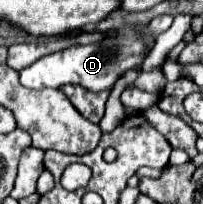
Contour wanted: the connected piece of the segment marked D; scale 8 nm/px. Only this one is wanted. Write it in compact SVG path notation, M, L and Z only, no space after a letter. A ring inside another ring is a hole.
M135 27L127 31L121 31L121 37L105 39L101 43L93 45L81 45L81 47L69 47L59 53L45 55L37 59L35 63L23 67L19 71L19 81L27 89L45 89L45 87L61 87L65 83L75 83L81 87L87 87L89 91L103 91L111 89L119 75L133 69L135 65L143 63L145 59L145 45L141 39L135 37Z

